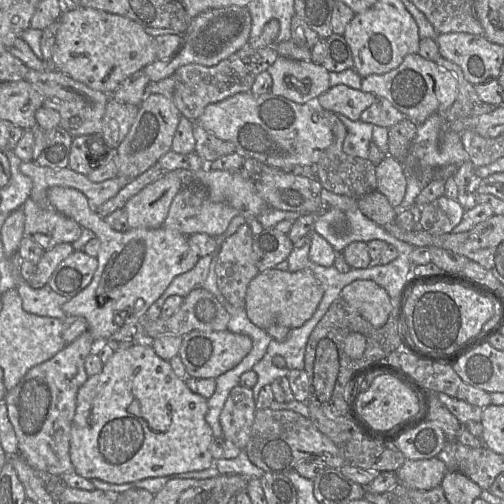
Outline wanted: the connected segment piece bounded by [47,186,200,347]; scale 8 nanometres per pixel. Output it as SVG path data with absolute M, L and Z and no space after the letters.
M54 186L48 189L47 196L56 211L75 220L82 228L93 231L101 244L92 281L62 305L66 316L85 318L95 347L122 327L142 323L148 308L171 281L195 267L200 258L190 247L187 236L165 226L134 228L126 232L114 230L90 205L87 197L76 189Z

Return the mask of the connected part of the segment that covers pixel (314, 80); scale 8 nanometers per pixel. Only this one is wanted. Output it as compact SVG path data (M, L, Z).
M278 56L267 71L273 79L271 92L298 104L314 102L331 87L330 72L312 61Z

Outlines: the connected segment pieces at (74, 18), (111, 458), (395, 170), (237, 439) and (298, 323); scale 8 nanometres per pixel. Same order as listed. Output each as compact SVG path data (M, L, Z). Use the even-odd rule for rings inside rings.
M77 6L73 10L64 10L59 18L59 28L52 49L52 68L94 90L111 94L129 76L154 62L157 50L155 37L147 34L139 23L121 15Z
M150 342L114 352L100 373L88 377L76 397L76 412L71 426L70 458L74 472L84 478L125 484L171 474L202 471L214 465L209 447L214 439L206 421L208 399L192 392L177 377L170 363L160 358Z
M386 155L375 167L377 189L386 196L390 204L396 208L404 199L407 179L406 171L401 162Z
M234 387L227 397L219 421L225 442L231 442L244 450L251 436L256 412L251 388Z
M275 268L260 272L248 285L244 309L248 318L265 330L272 325L289 329L301 327L315 313L323 297L323 288L309 269L296 272Z

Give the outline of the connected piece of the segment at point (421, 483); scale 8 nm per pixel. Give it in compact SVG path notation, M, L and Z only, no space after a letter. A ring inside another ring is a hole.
M438 457L425 460L406 459L396 471L398 481L407 489L430 490L439 486L448 472Z

